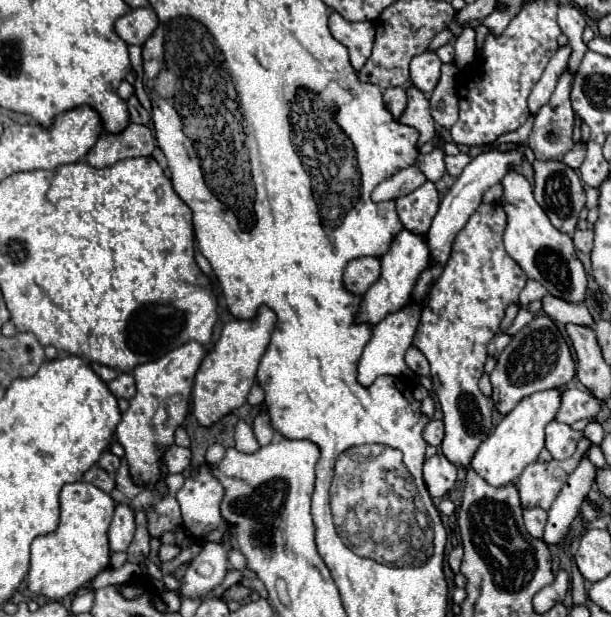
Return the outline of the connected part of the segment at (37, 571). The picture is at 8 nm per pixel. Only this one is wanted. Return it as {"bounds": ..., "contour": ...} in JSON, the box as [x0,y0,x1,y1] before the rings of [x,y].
{"bounds":[27,483,115,599],"contour":[[[69,483],[61,489],[61,523],[57,531],[41,535],[31,543],[31,565],[27,575],[29,591],[45,595],[49,599],[63,599],[89,583],[97,573],[109,567],[109,539],[107,531],[113,519],[115,501],[93,487],[91,483]]]}

